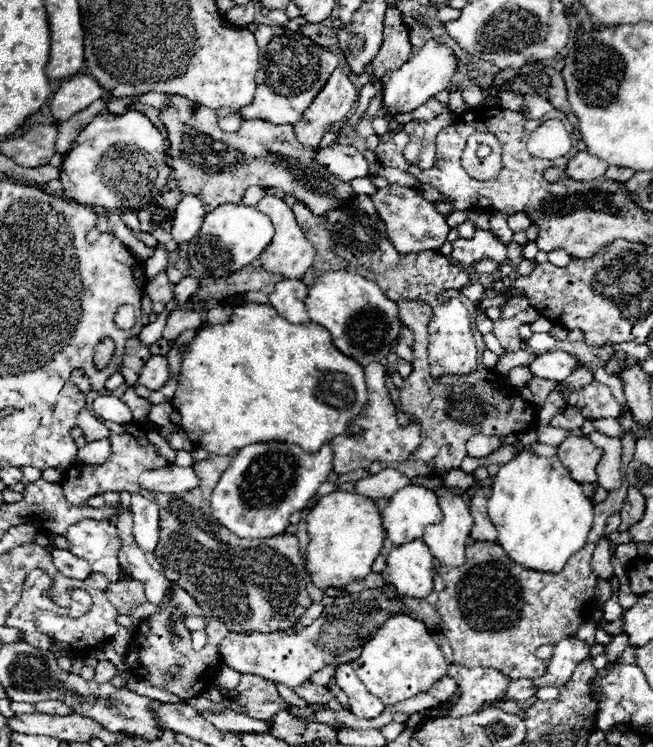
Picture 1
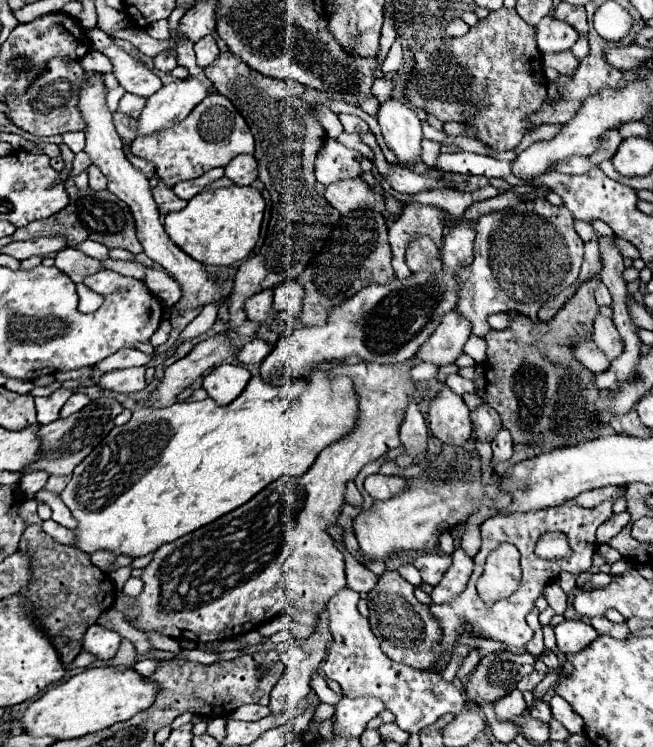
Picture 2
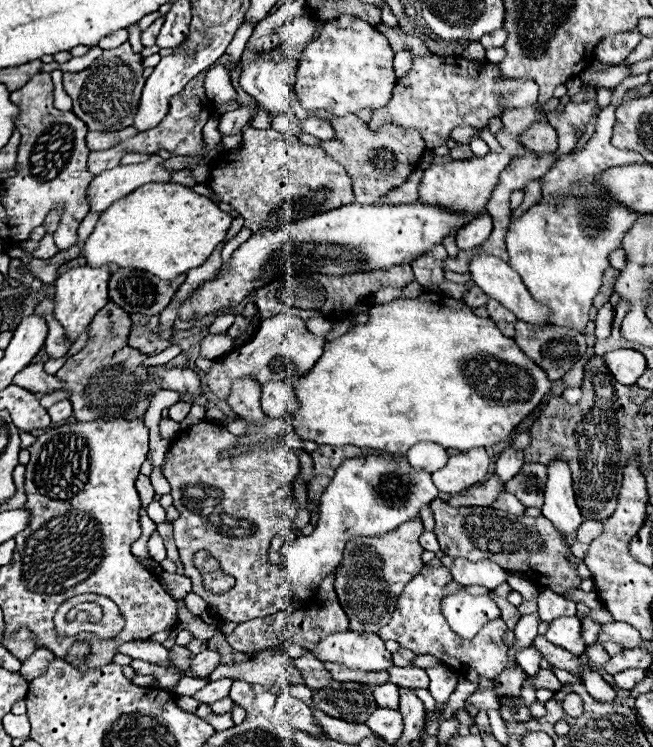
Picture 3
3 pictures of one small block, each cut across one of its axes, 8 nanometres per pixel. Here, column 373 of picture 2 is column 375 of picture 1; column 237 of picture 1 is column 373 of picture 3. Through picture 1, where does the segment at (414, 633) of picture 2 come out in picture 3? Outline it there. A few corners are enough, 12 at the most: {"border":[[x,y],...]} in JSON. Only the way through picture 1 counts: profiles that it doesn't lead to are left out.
{"border":[[334,632],[308,650],[320,662],[392,668],[378,634]]}

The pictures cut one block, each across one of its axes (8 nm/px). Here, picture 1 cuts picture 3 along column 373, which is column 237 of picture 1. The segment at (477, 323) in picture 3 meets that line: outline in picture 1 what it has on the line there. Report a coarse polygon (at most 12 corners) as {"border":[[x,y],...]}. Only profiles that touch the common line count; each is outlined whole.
{"border":[[270,304],[186,344],[188,440],[318,452],[368,402],[326,328]]}

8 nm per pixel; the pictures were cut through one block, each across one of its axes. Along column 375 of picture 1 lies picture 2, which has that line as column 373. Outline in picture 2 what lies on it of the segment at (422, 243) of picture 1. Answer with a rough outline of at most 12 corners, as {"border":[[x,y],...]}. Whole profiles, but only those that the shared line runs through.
{"border":[[362,178],[328,184],[324,198],[340,214],[374,206],[382,194]]}

